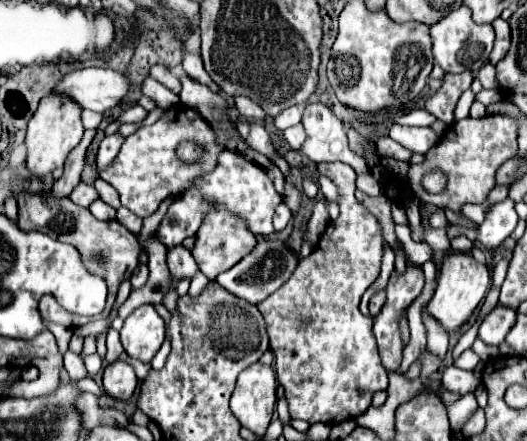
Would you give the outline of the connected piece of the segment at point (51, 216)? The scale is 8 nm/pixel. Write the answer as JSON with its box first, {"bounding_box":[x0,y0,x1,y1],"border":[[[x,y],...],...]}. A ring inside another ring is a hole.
{"bounding_box":[18,191,140,317],"border":[[[28,191],[18,193],[18,225],[24,231],[42,231],[42,233],[50,235],[52,239],[58,239],[62,243],[70,243],[78,249],[80,259],[86,263],[86,267],[90,271],[96,271],[98,275],[102,275],[102,279],[106,279],[106,283],[108,283],[106,309],[100,313],[100,317],[108,317],[108,313],[116,301],[116,291],[118,291],[120,281],[124,277],[130,277],[138,265],[140,245],[138,245],[136,235],[130,233],[116,219],[100,221],[88,209],[74,205],[68,197],[52,197],[50,191],[46,191],[46,193],[28,193]],[[94,253],[104,255],[106,263],[98,265],[92,259]]]}

